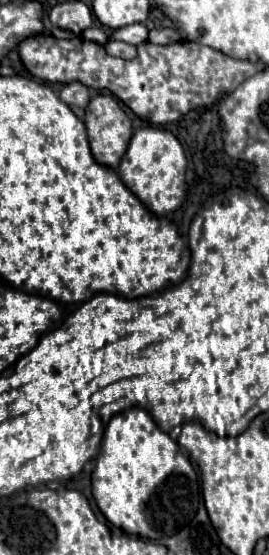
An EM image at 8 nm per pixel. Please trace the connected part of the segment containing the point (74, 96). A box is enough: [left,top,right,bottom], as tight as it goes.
[59,83,91,119]

